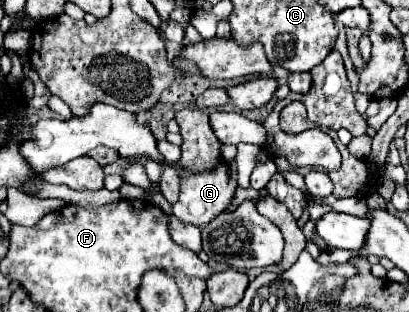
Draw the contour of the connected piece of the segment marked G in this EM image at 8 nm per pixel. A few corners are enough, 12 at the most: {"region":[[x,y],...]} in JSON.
{"region":[[235,162],[179,172],[177,220],[201,228],[229,208]]}

